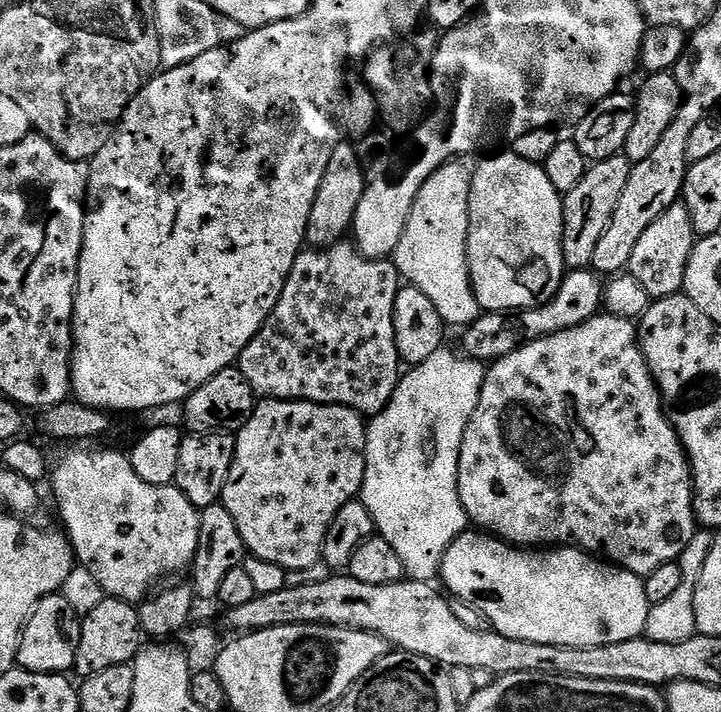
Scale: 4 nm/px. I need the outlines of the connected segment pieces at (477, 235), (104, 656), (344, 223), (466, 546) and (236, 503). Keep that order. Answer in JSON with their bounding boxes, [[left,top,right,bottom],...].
[[466,150,566,314],[75,598,142,678],[306,142,366,249],[439,530,650,646],[222,399,368,574]]

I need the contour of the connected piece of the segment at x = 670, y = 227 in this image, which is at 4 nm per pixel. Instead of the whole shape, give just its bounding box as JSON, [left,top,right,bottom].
[626,202,697,300]

